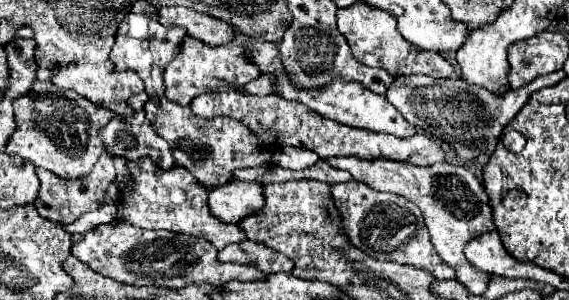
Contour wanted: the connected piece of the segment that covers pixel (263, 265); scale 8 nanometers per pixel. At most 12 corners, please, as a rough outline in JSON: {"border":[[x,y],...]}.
{"border":[[250,240],[226,246],[218,260],[264,274],[292,270],[290,258]]}

